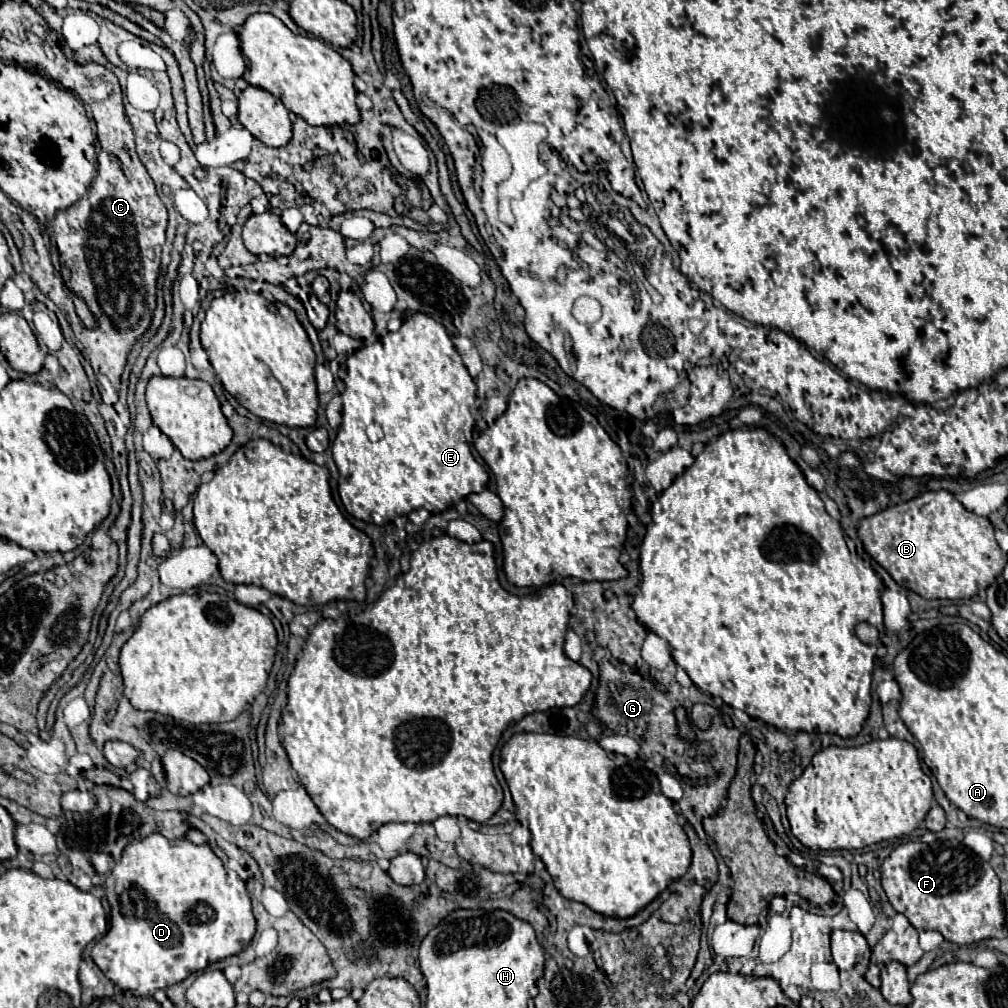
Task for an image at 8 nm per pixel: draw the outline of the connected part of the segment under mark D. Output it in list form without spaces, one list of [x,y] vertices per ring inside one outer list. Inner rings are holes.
[[[149,834],[139,842],[127,844],[105,888],[113,894],[117,904],[113,904],[109,930],[93,946],[91,958],[115,986],[131,990],[135,996],[151,996],[155,990],[165,990],[221,958],[239,954],[249,946],[255,934],[255,916],[251,912],[251,898],[245,890],[245,882],[235,872],[233,880],[229,878],[223,862],[209,844],[195,846],[185,838],[167,840],[161,834]]]

